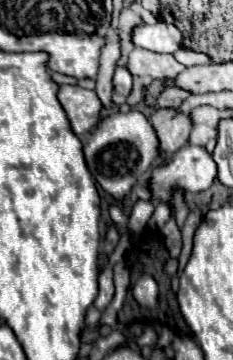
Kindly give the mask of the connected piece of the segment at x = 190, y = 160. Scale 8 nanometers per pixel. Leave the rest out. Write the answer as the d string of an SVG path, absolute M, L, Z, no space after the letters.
M195 144L183 146L175 156L163 158L161 166L151 172L149 188L153 192L153 202L167 202L173 188L183 188L185 192L207 190L217 178L217 164L213 156Z

